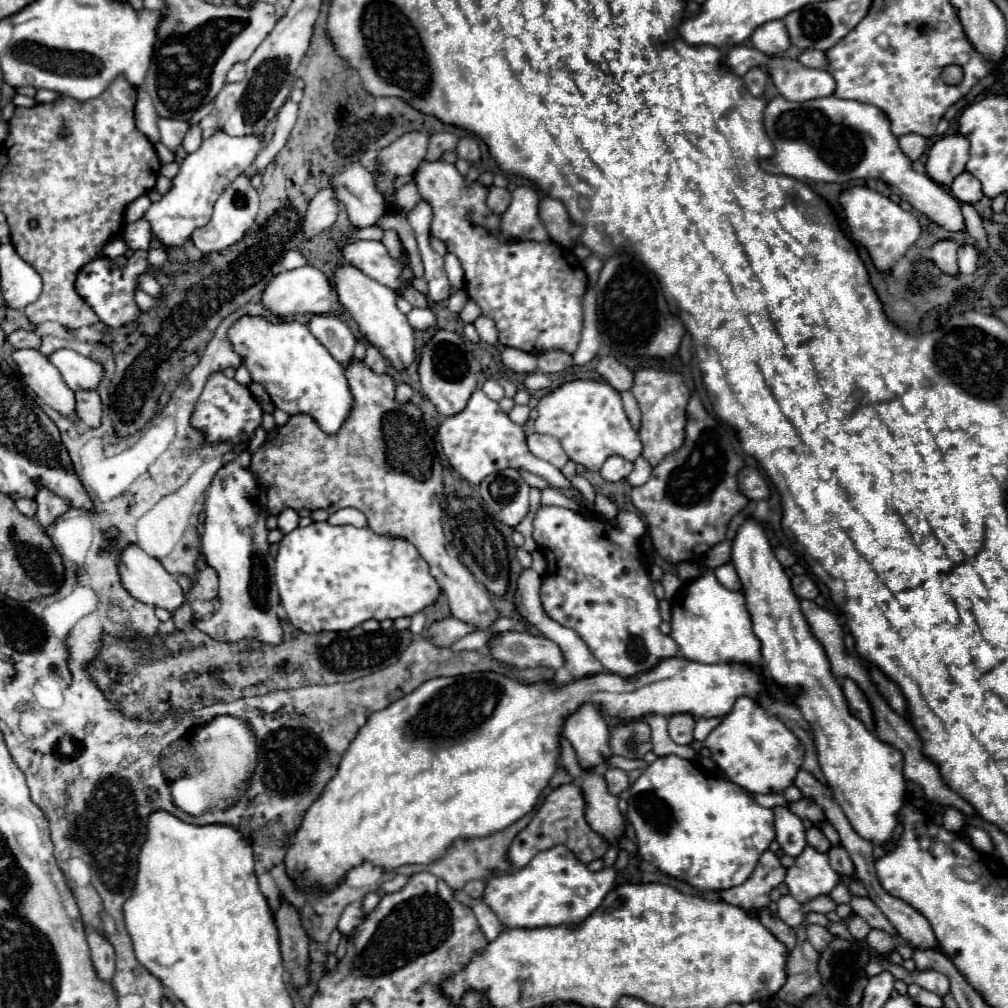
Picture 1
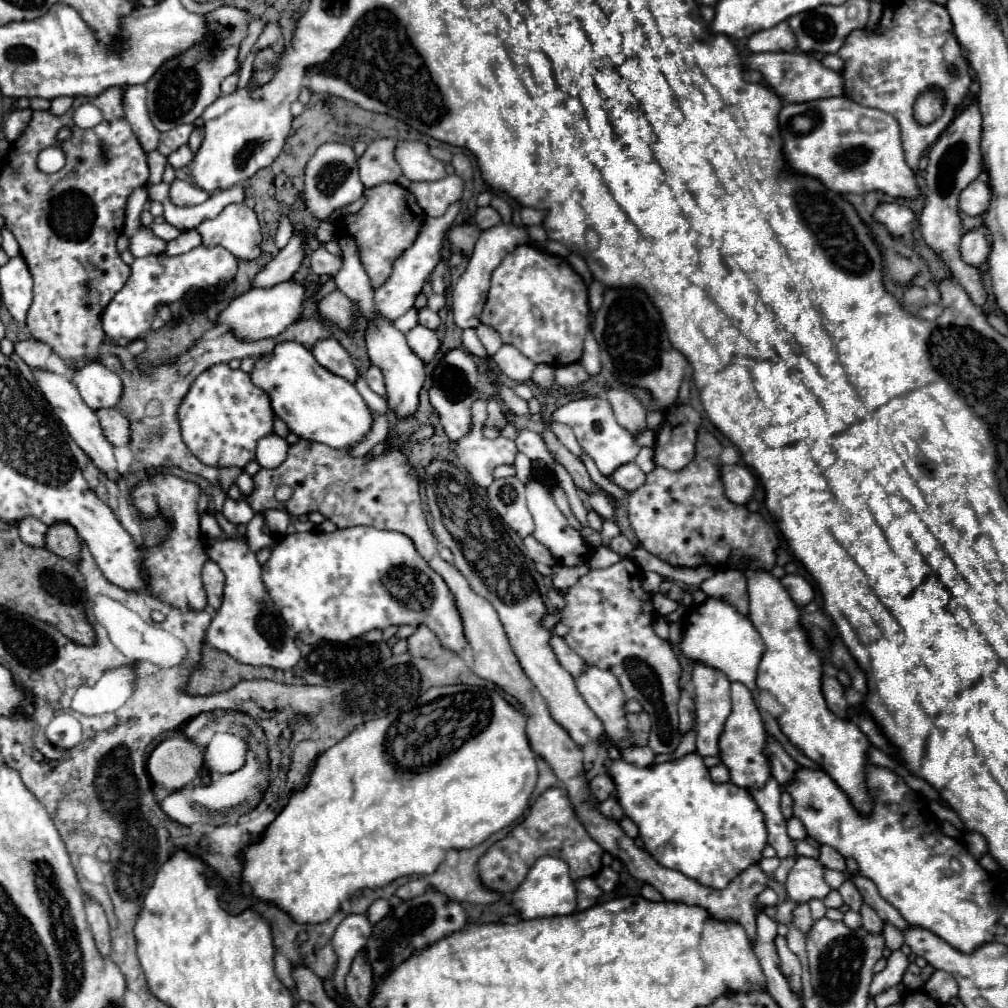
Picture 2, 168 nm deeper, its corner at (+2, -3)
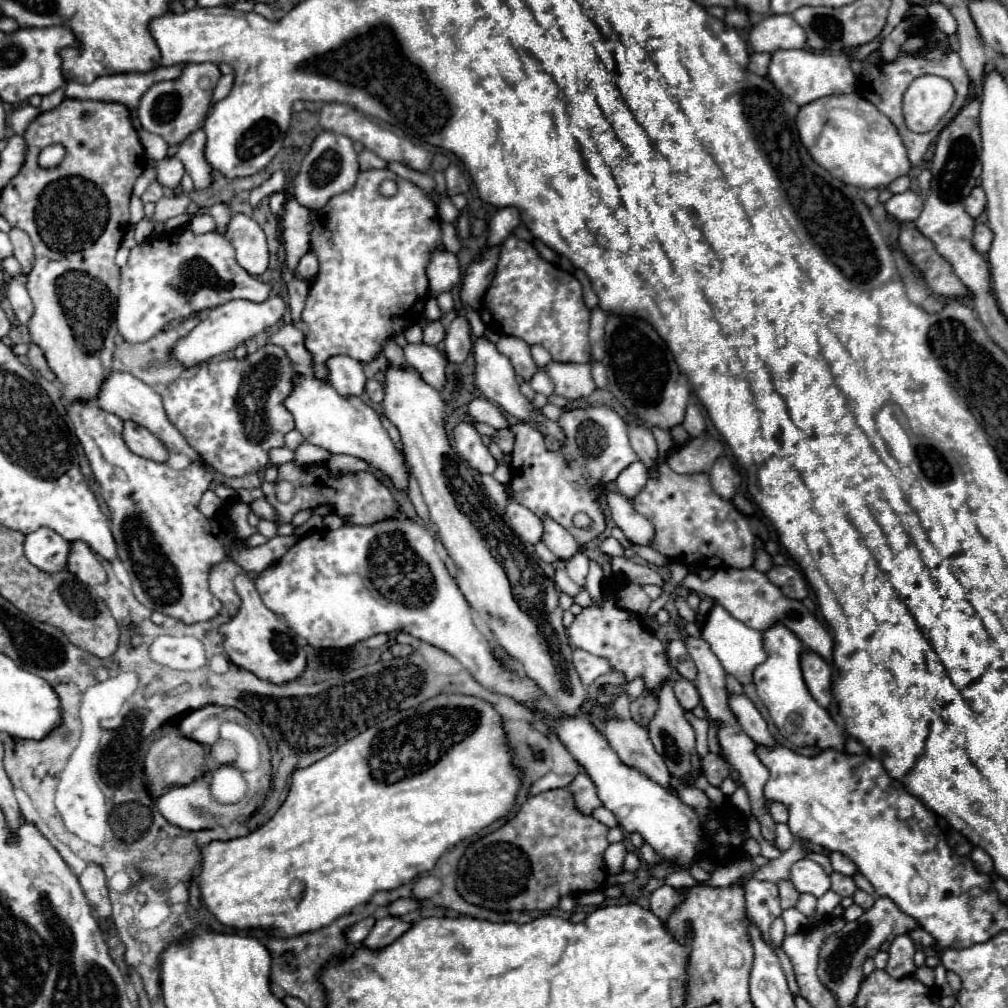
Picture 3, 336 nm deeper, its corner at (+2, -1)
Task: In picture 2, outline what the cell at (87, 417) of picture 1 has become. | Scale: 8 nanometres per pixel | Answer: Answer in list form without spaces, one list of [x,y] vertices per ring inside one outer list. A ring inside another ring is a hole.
[[[98,409],[96,415],[110,443],[114,443],[116,447],[130,443],[130,423],[118,409]]]

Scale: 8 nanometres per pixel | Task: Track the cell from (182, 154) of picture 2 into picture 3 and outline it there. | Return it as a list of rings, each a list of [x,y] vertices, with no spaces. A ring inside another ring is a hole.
[[[166,157],[166,159],[156,163],[156,173],[158,173],[158,181],[164,187],[176,189],[180,185],[180,181],[182,181],[184,165],[182,165],[182,161],[178,157]]]

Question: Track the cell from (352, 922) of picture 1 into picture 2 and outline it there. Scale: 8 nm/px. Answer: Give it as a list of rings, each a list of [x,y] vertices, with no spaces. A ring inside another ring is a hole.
[[[348,915],[336,929],[332,937],[332,947],[338,955],[338,969],[334,975],[336,989],[344,993],[344,977],[350,971],[354,955],[364,949],[366,939],[372,935],[372,925],[366,915]]]

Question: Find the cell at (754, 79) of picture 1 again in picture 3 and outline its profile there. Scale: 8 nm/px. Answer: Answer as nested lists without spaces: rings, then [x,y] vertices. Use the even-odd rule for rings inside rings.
[[[752,53],[750,63],[748,63],[748,71],[756,73],[756,75],[766,75],[768,63],[770,63],[770,53]]]

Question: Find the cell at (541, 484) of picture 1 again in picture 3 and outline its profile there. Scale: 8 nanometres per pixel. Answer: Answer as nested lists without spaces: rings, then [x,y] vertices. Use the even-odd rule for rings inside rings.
[[[458,423],[454,427],[454,443],[456,443],[456,453],[462,459],[466,459],[472,465],[472,469],[488,475],[496,471],[498,461],[490,455],[488,447],[482,443],[480,433],[474,429],[474,425]]]

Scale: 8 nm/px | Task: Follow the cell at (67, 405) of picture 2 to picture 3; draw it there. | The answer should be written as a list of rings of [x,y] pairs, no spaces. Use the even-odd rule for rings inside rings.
[[[72,401],[68,417],[90,461],[102,497],[112,513],[112,533],[118,541],[118,557],[126,567],[136,599],[152,611],[160,611],[184,623],[210,621],[222,603],[208,589],[208,573],[218,561],[226,561],[228,547],[244,545],[256,533],[248,523],[250,507],[233,502],[225,518],[206,519],[198,511],[202,493],[212,481],[212,471],[192,463],[182,471],[170,469],[132,453],[122,439],[122,419],[88,401]]]

